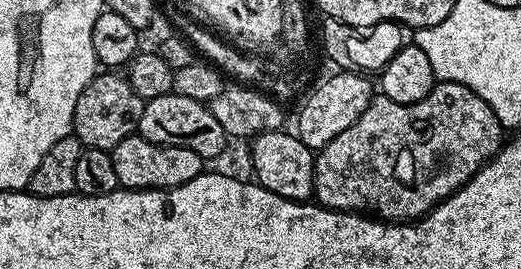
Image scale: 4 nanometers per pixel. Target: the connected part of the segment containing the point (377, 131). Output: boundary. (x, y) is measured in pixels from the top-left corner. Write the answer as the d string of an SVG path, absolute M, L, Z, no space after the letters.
M443 81L434 84L431 92L419 99L419 103L410 105L395 103L395 99L383 95L374 96L367 111L363 111L347 131L339 131L331 143L316 150L313 197L316 204L338 209L341 213L380 214L385 221L412 223L465 186L501 150L501 133L503 127L495 111L491 111L471 87L463 87L463 83Z

